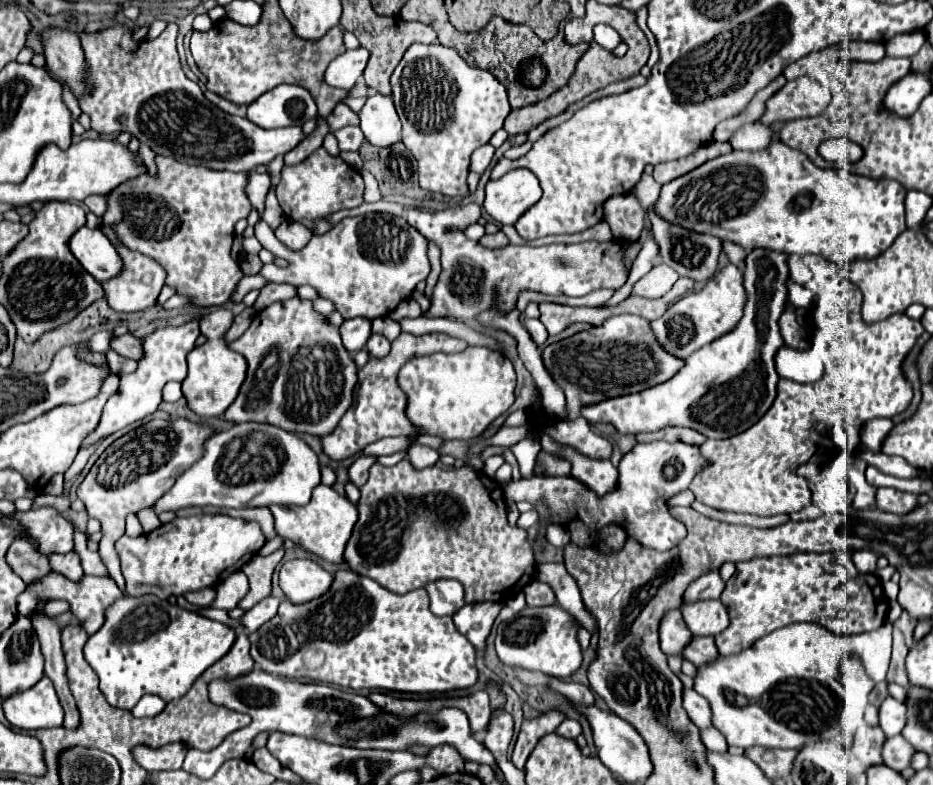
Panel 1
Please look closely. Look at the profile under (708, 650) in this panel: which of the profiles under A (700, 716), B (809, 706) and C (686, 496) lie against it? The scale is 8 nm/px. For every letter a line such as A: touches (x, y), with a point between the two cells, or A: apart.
A: apart
B: touches (709, 663)
C: apart

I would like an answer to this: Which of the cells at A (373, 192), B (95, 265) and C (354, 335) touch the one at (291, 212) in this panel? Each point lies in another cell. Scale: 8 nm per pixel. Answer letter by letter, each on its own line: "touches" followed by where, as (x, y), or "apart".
A: touches (364, 185)
B: apart
C: apart

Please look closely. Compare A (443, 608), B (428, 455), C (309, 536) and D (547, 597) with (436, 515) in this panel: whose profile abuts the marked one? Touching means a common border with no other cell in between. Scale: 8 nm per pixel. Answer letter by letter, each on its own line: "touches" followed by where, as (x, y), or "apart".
A: touches (452, 579)
B: touches (417, 466)
C: touches (351, 533)
D: touches (527, 583)

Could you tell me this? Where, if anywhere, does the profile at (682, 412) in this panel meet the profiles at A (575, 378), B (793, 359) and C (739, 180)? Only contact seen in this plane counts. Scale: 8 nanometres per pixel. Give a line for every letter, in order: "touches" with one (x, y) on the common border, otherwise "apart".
A: touches (631, 393)
B: touches (774, 361)
C: touches (767, 249)

